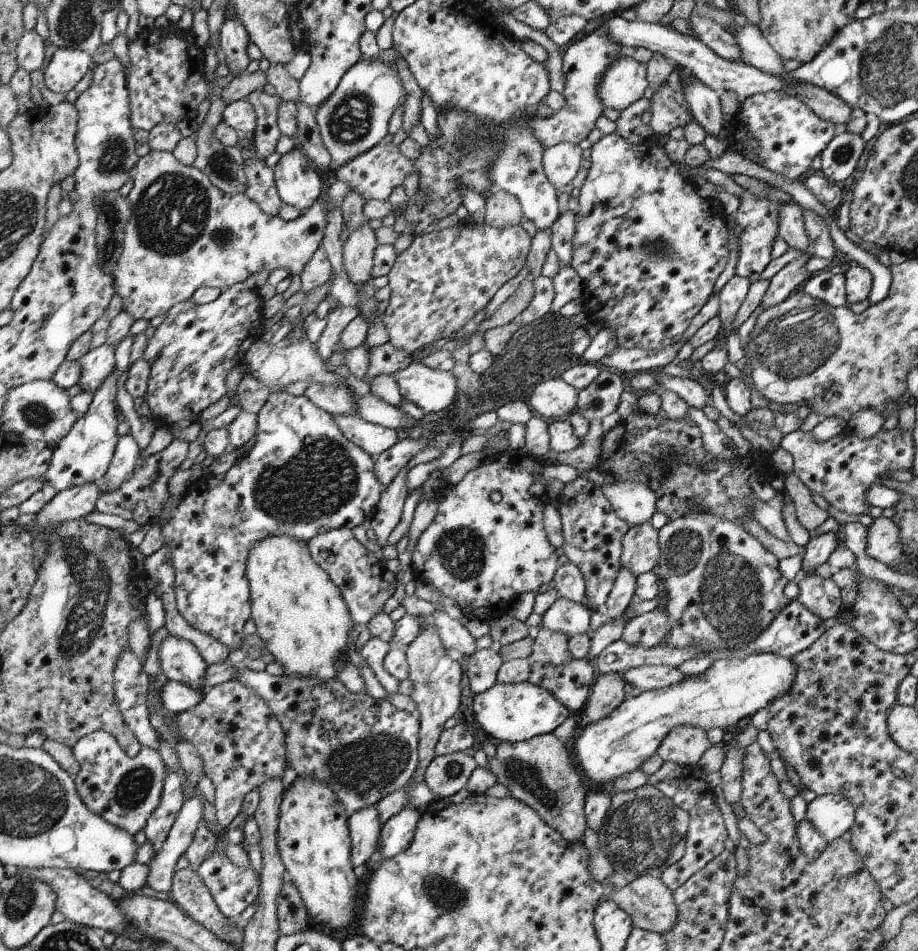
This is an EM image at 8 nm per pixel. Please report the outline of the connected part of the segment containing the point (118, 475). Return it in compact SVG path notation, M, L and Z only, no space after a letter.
M131 434L119 438L115 457L111 461L111 469L108 470L108 473L100 482L107 485L104 494L110 494L110 492L116 491L124 484L130 473L138 465L140 452L140 448Z

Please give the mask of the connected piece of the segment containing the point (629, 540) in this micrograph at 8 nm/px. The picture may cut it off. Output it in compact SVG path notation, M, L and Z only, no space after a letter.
M644 522L637 526L631 526L622 538L621 567L628 568L637 576L652 571L658 565L660 558L659 530L656 530L651 522Z

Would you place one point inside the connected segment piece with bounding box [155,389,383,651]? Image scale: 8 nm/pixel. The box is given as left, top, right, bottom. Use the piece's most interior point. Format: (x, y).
(302, 477)

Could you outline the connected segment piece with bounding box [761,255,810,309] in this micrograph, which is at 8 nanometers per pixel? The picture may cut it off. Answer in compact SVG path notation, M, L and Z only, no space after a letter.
M801 255L796 260L790 260L790 262L772 276L765 298L761 303L764 309L784 302L804 280L810 278L810 274L806 269L809 259L808 256Z

